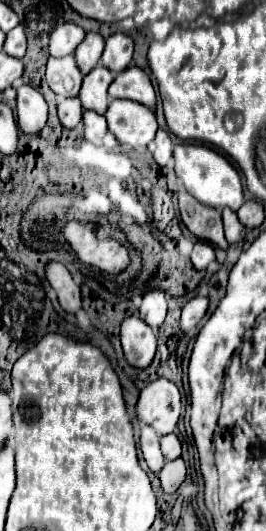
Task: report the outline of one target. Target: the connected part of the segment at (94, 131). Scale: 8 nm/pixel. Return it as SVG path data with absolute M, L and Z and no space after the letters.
M91 111L83 113L83 123L85 123L85 139L91 141L93 145L101 145L103 137L107 133L107 121L103 115L95 115Z

